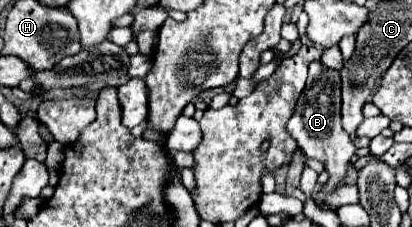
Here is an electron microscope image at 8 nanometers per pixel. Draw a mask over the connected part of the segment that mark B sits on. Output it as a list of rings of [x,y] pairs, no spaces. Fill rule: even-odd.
[[[314,61],[310,65],[308,83],[306,83],[304,91],[314,91],[314,97],[306,95],[306,93],[300,95],[292,117],[286,121],[286,129],[306,155],[314,155],[318,161],[324,163],[324,171],[330,175],[330,179],[322,185],[322,191],[314,199],[316,205],[324,209],[326,197],[330,193],[334,193],[340,187],[340,183],[344,183],[348,167],[350,167],[350,159],[352,159],[356,147],[352,145],[348,133],[342,127],[342,121],[340,121],[340,73],[332,71],[332,69],[324,69],[318,61]],[[318,81],[328,81],[328,85],[320,85]]]

